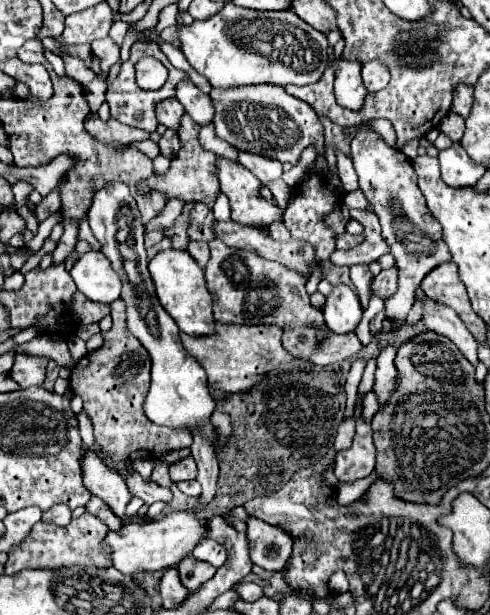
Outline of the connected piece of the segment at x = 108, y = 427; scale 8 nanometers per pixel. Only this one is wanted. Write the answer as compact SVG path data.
M116 300L110 308L114 324L108 332L102 332L104 346L86 354L70 376L72 392L84 400L84 412L92 418L96 442L116 462L160 458L170 450L188 448L192 444L190 432L156 426L146 420L142 404L150 388L150 356L142 342L126 328L126 304Z

